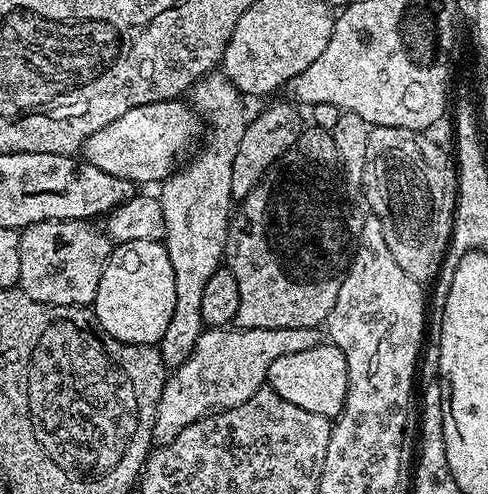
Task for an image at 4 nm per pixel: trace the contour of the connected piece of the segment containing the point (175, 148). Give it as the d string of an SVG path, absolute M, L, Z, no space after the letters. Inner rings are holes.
M184 99L164 100L147 106L135 106L135 110L127 110L123 118L115 118L115 122L103 126L103 130L95 130L95 134L91 134L91 138L87 138L81 147L80 155L91 166L99 166L99 170L115 174L115 178L127 178L137 186L156 185L174 171L178 163L176 160L193 143L198 143L202 132L201 117Z

